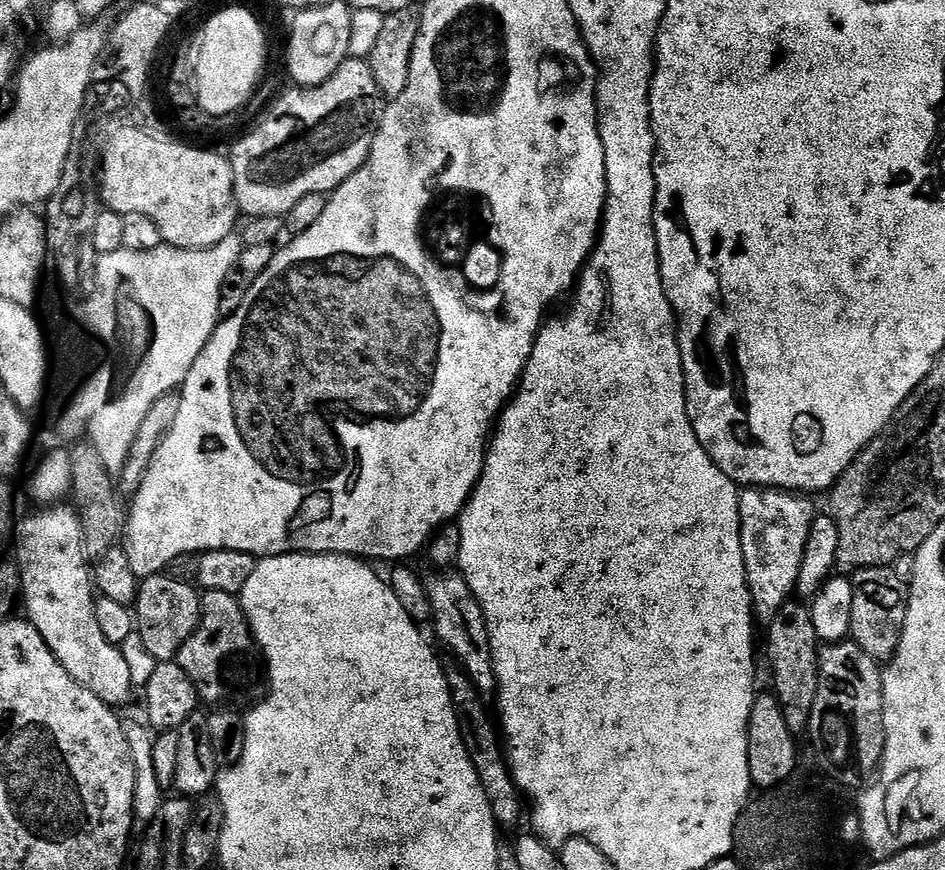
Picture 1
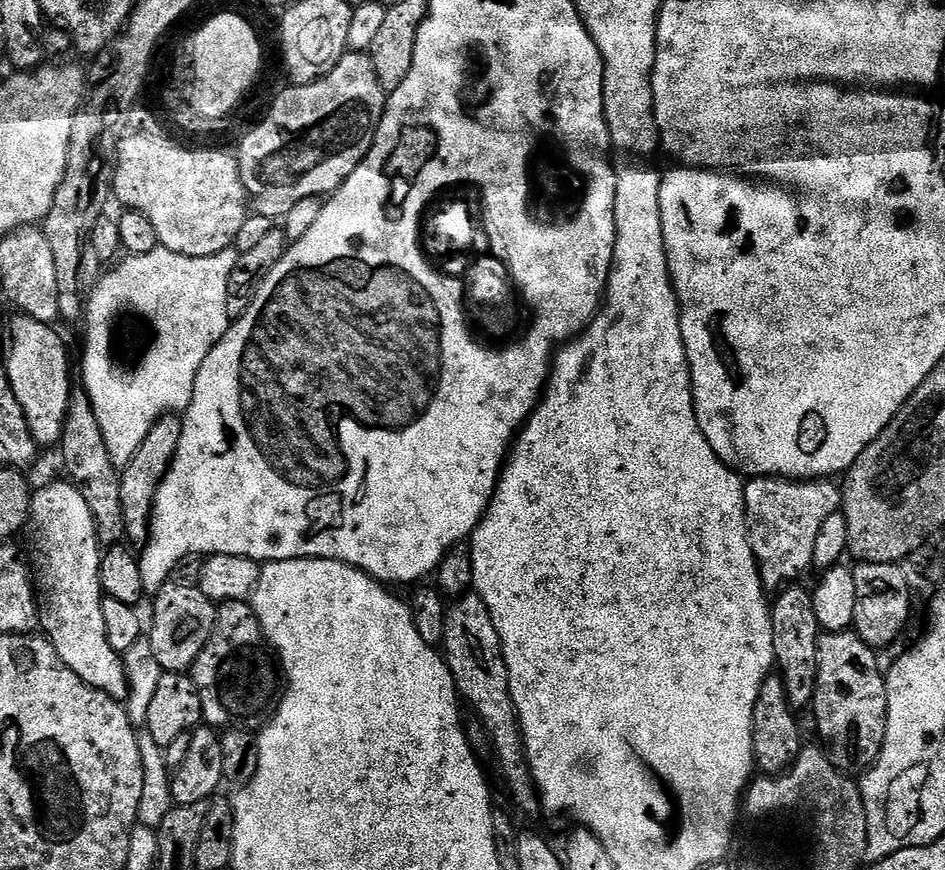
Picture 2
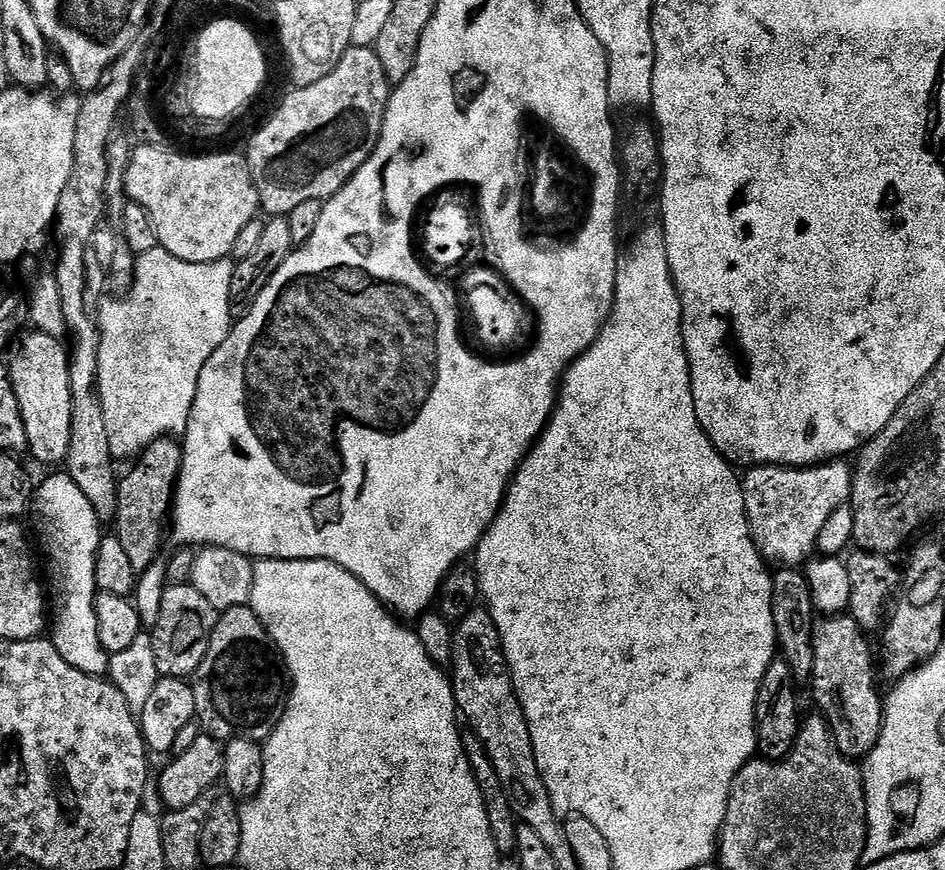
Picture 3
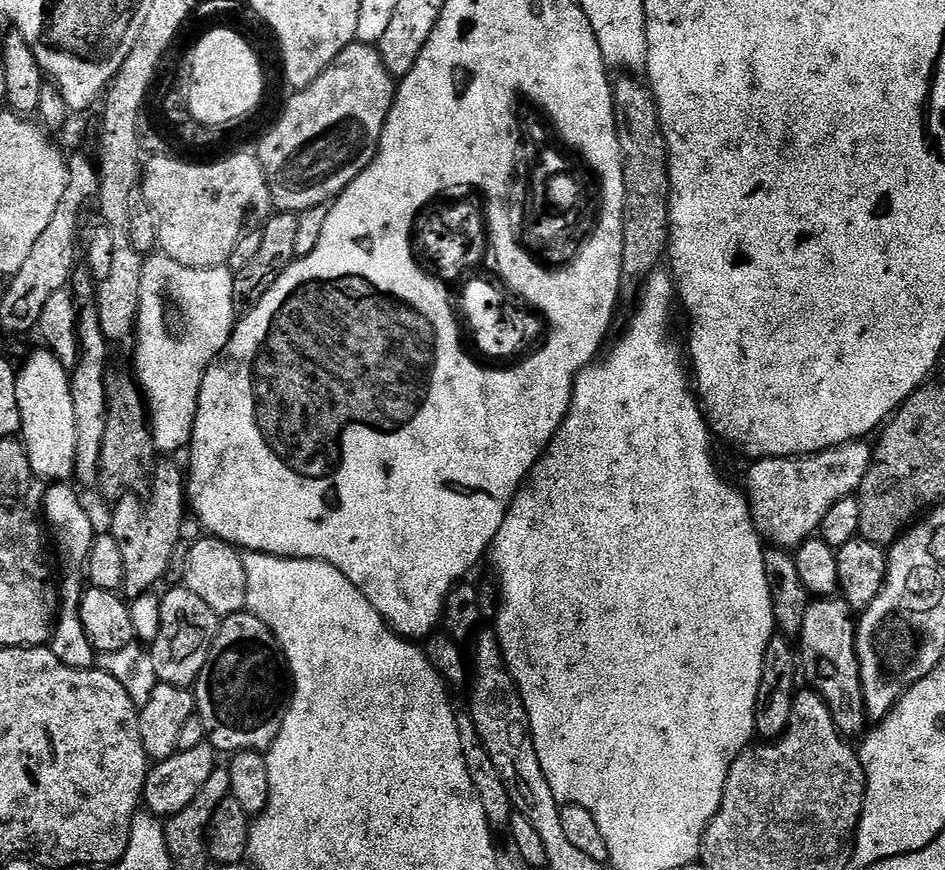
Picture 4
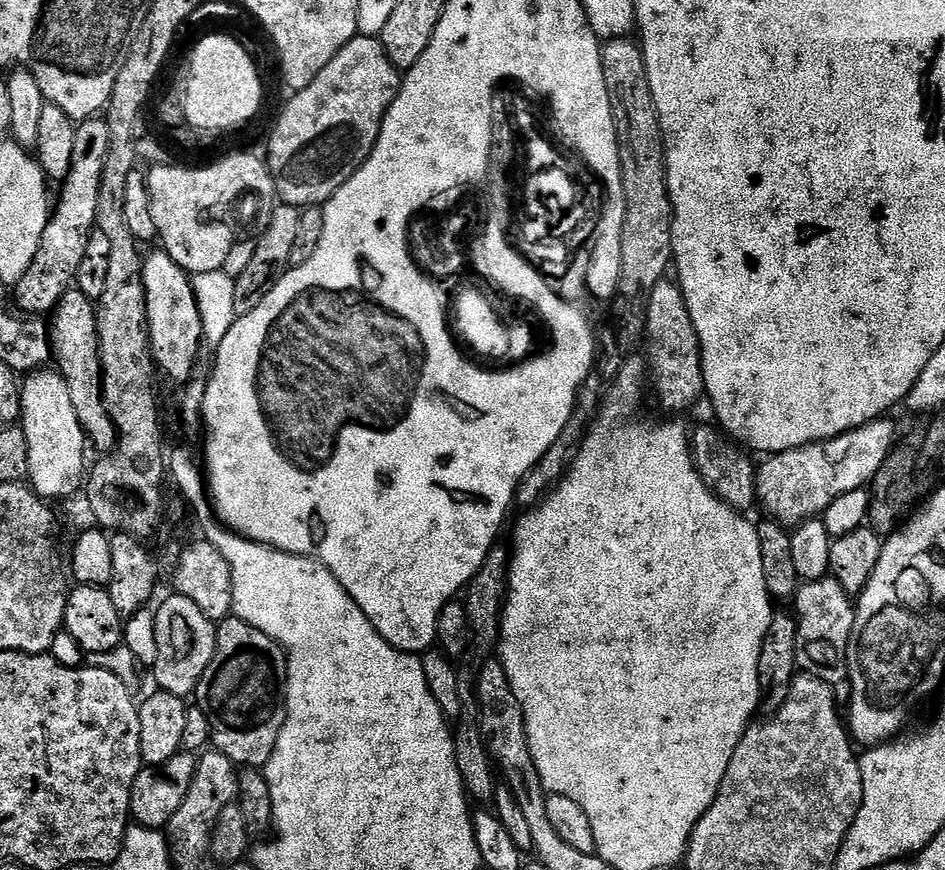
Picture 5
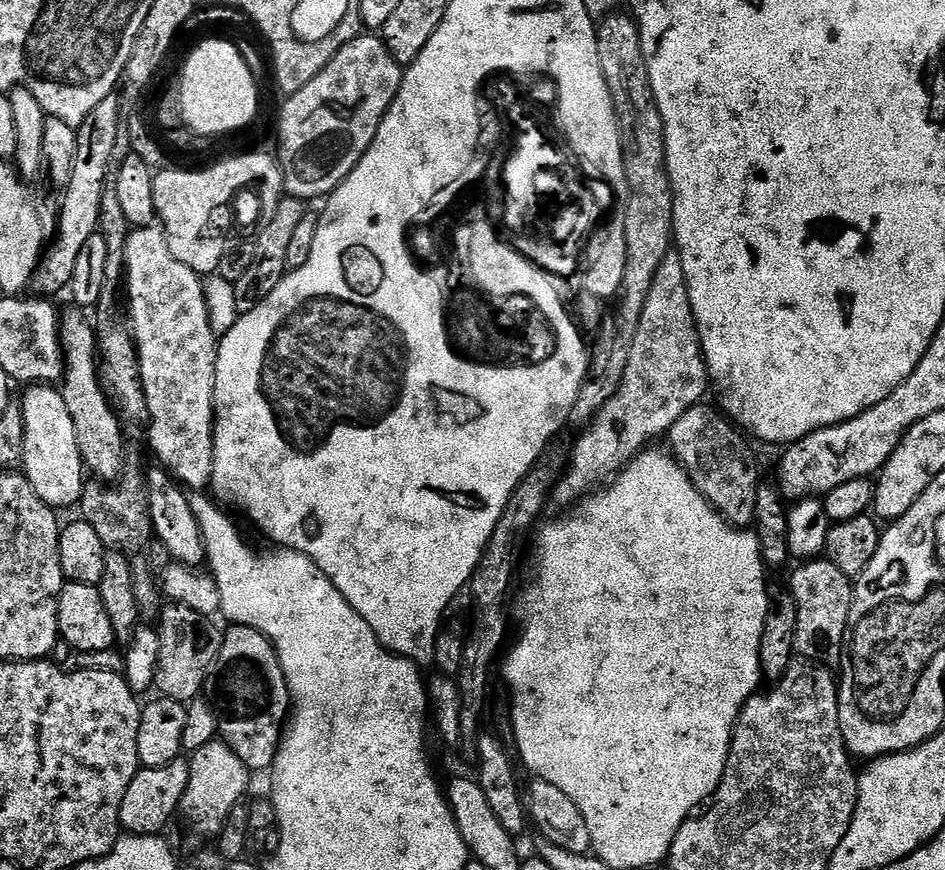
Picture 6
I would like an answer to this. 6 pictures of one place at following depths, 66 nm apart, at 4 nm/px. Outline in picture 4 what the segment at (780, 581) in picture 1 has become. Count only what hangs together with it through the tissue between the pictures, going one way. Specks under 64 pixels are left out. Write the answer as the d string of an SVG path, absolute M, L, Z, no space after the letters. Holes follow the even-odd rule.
M851 440L837 448L825 452L815 452L813 456L779 456L769 460L753 460L748 468L748 488L746 495L750 514L757 532L769 545L795 550L806 541L813 539L822 526L822 518L834 507L834 502L842 502L842 498L859 493L862 478L866 478L866 470L872 465L871 443L864 440Z

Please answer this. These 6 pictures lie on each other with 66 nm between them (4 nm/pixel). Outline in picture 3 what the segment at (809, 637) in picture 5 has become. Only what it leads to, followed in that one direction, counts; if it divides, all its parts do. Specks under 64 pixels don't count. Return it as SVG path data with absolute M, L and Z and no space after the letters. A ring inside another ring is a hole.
M851 614L824 616L812 626L814 670L810 687L820 703L819 711L832 727L837 746L849 758L863 758L878 742L884 721L882 692L876 689L874 652L868 649L869 637Z

